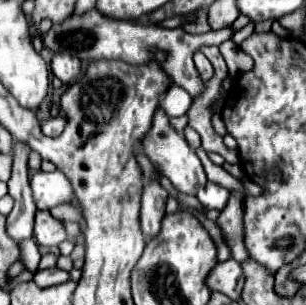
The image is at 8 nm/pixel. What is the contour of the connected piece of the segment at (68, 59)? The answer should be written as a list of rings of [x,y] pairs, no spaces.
[[[57,53],[51,61],[51,71],[65,85],[71,85],[81,73],[81,61],[77,57],[71,57],[69,53]]]

